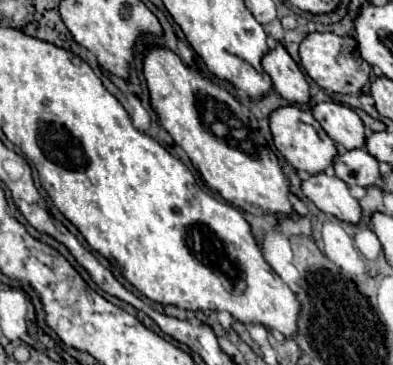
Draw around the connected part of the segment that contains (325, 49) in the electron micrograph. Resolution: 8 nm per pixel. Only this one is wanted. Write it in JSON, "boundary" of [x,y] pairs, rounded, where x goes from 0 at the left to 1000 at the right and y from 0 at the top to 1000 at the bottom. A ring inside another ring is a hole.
{"boundary":[[[794,88],[763,115],[763,175],[779,203],[830,252],[911,258],[936,225],[941,175],[921,164],[906,110],[896,99],[860,99],[845,88]]]}

